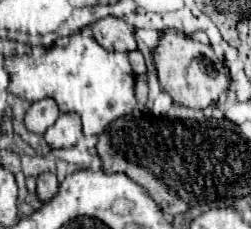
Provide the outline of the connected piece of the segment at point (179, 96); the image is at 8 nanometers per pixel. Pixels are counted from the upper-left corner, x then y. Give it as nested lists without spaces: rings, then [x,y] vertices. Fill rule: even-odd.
[[[164,32],[158,48],[154,50],[154,64],[158,70],[160,86],[172,96],[172,100],[186,108],[206,108],[216,104],[222,94],[230,90],[230,76],[222,60],[216,60],[214,50],[180,32]]]

